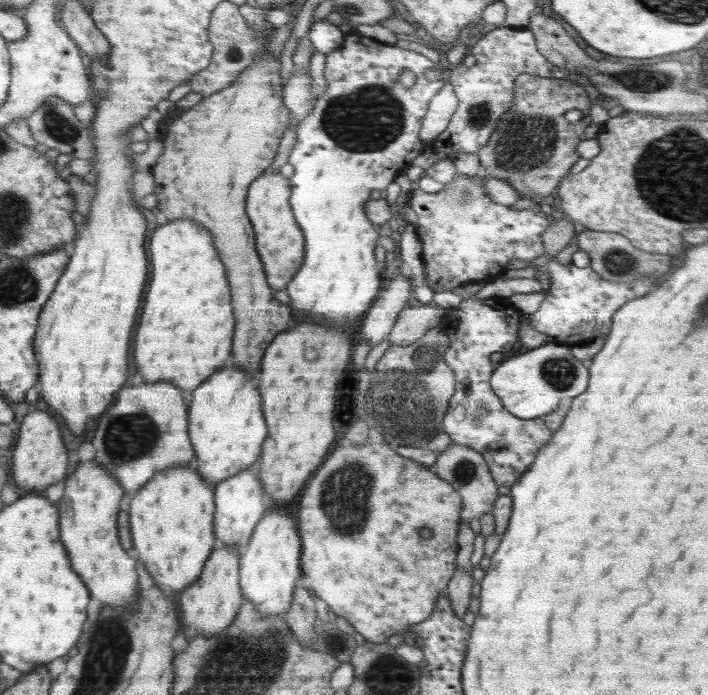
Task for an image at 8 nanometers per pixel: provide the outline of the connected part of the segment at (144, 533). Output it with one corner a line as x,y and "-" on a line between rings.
193,463
176,468
166,468
154,474
140,492
136,492
130,501
130,532
134,550
138,552
138,560
144,564
146,572
152,576
154,584
166,594
177,599
184,588
196,582
208,556
214,552
218,541
214,534
214,487
206,482

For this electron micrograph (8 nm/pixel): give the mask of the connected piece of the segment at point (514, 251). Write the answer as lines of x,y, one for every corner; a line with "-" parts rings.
456,173
453,180
435,194
417,189
409,194
409,206
418,215
415,231
422,244
424,278
434,293
454,291
472,282
494,280
507,270
506,264
510,260
532,263
535,258
545,254
541,236
549,228
551,217
540,206
520,211
498,204
485,194
485,185
486,180
480,180
477,176
469,178

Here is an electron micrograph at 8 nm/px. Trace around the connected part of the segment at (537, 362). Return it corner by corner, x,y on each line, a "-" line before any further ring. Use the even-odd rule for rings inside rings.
551,341
500,362
491,374
490,384
510,414
528,420
552,412
562,399
582,394
588,380
589,368
572,355
570,347

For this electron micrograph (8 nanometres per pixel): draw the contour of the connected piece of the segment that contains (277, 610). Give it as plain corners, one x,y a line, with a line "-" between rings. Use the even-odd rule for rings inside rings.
270,505
264,518
258,522
248,544
243,548
240,562
240,590
242,598
254,604
254,610
264,618
284,614
292,600
296,580
301,572
302,540
296,524
285,508
275,508

